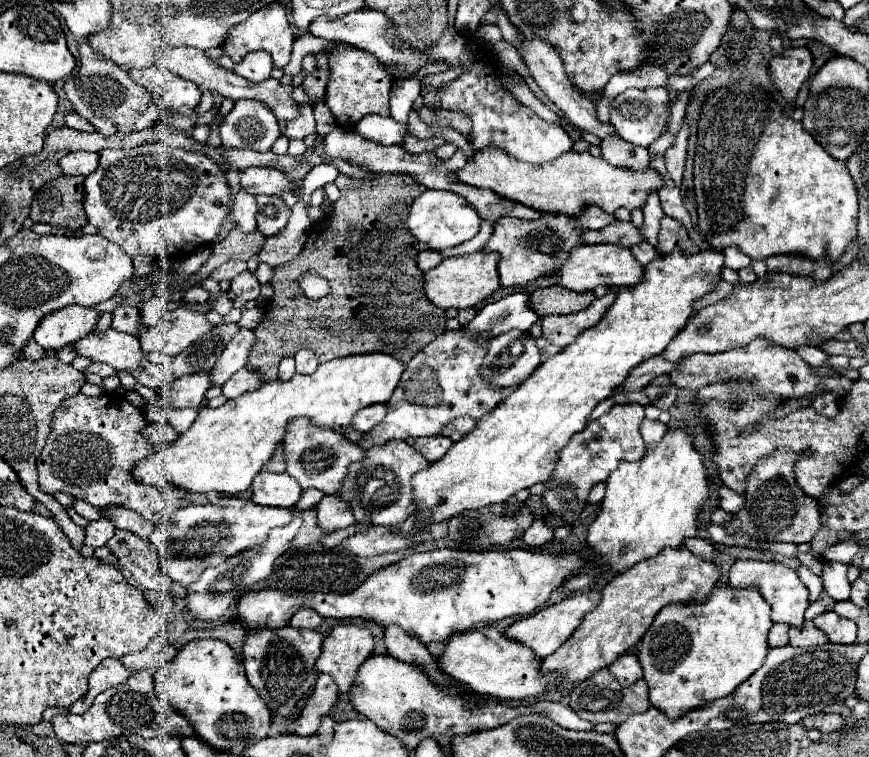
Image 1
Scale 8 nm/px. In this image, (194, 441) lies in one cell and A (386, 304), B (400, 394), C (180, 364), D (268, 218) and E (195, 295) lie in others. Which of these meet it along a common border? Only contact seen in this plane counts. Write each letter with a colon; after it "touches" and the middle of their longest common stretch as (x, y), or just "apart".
A: touches (366, 353)
B: touches (398, 384)
C: apart
D: apart
E: apart

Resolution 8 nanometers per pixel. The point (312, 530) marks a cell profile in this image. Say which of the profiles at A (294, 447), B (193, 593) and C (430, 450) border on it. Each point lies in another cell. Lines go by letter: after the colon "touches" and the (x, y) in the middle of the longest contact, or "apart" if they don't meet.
A: apart
B: touches (301, 524)
C: apart

